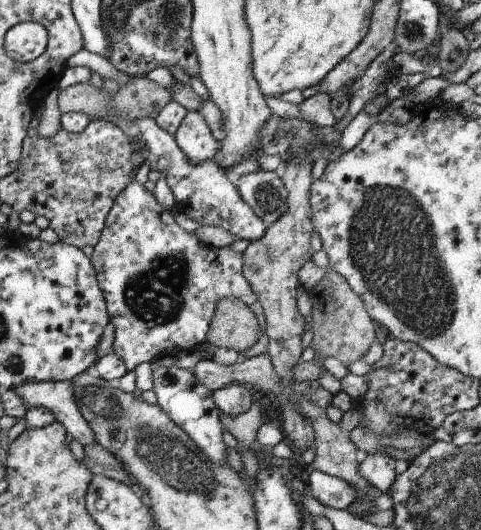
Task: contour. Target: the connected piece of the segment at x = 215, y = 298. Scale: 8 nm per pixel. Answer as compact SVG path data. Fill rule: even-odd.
M132 180L127 191L122 192L123 195L118 195L119 203L114 203L111 219L106 219L107 231L102 231L103 239L99 238L90 260L105 297L109 321L115 328L111 349L130 371L143 362L153 363L163 356L203 347L219 301L233 296L251 305L257 296L243 273L242 254L233 252L229 246L214 248L199 241L194 232L187 232L177 224L175 211L161 206L153 193L146 191L136 180Z

